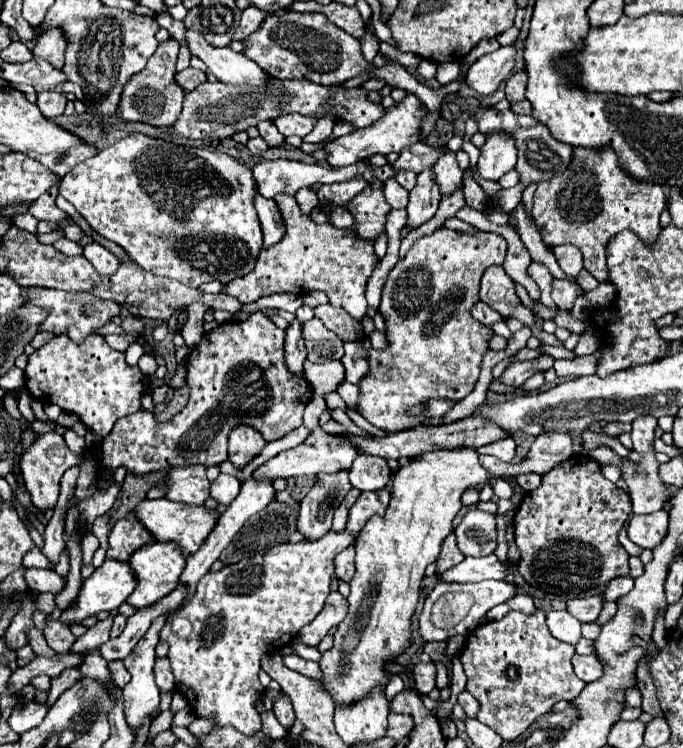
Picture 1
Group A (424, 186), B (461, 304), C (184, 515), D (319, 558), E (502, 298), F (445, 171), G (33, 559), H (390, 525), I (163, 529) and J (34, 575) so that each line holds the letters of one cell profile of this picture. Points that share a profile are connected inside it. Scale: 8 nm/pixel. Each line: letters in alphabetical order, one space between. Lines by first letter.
A
B
C I
D
E
F
G
H
J

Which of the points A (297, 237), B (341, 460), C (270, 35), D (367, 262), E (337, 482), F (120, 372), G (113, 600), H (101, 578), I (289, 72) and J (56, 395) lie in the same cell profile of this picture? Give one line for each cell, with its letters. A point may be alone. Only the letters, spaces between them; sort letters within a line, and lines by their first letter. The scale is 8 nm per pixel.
A D
B
C I
E
F J
G H

